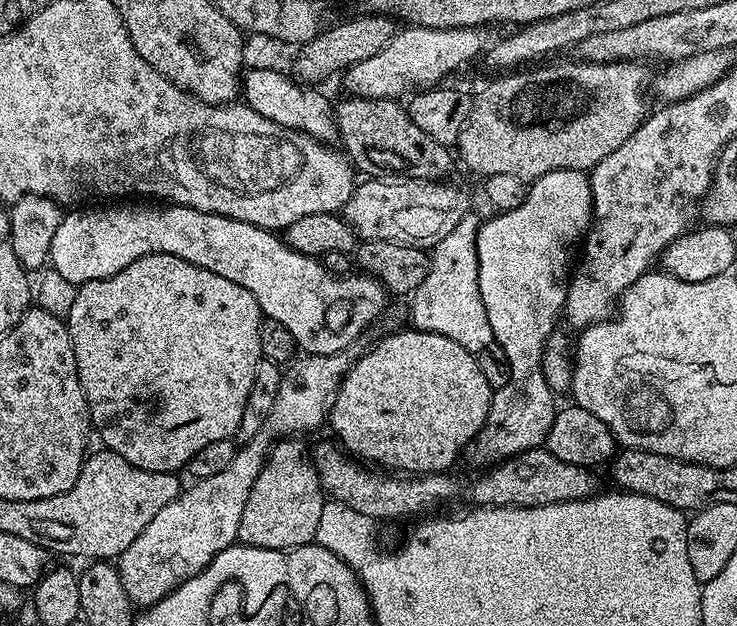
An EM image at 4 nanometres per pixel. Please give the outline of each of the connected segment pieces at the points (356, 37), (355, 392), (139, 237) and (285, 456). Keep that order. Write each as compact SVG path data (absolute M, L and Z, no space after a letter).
M359 14L353 20L344 20L337 28L329 27L312 40L299 45L296 61L290 69L291 75L301 82L320 82L327 76L343 73L345 68L358 62L366 62L366 58L374 58L388 43L393 40L398 31L397 21L390 16L374 16Z
M408 330L382 337L344 375L344 381L332 400L330 424L332 420L332 432L337 436L335 439L353 457L364 455L365 461L373 460L376 466L389 464L392 467L389 469L404 474L447 473L456 455L459 452L461 455L476 437L478 430L482 430L492 405L494 388L488 385L488 376L480 369L478 361L475 355L464 350L458 342L442 334Z
M112 202L109 208L80 206L61 215L58 230L54 230L54 242L50 242L48 258L50 266L58 270L66 282L79 286L91 280L110 278L146 254L174 254L194 266L222 274L222 278L230 278L230 282L238 282L238 286L246 286L246 290L254 294L261 313L274 318L274 322L282 322L282 326L290 330L297 349L309 356L329 356L353 347L357 343L355 340L367 330L368 324L374 323L384 312L386 293L373 276L333 274L317 257L295 252L275 231L238 222L234 218L199 212L183 204L161 206L156 202L128 203L132 202Z
M280 438L268 450L258 478L254 478L254 486L250 490L250 498L246 498L246 506L242 510L242 522L238 526L239 543L248 544L251 548L279 548L287 550L315 541L318 522L322 519L322 510L326 503L326 493L320 487L320 479L309 453L304 452L304 444L300 438Z

